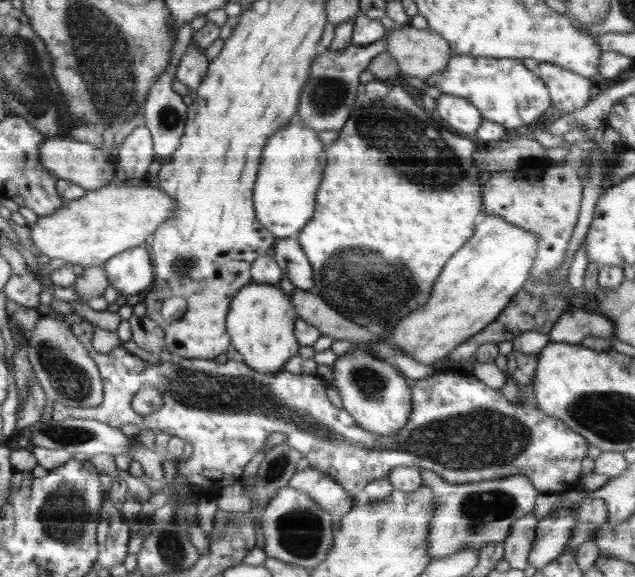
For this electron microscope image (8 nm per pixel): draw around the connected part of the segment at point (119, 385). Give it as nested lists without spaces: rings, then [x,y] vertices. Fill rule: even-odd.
[[[83,319],[79,323],[72,323],[72,325],[70,325],[70,330],[74,332],[74,335],[80,340],[80,342],[82,342],[82,345],[86,348],[86,350],[90,351],[93,360],[96,362],[103,383],[104,395],[102,398],[102,402],[100,402],[100,405],[87,408],[66,407],[58,402],[54,402],[52,419],[56,421],[66,420],[70,418],[98,420],[101,421],[101,423],[112,427],[113,429],[122,429],[127,431],[130,430],[135,436],[138,436],[146,429],[156,432],[166,432],[172,436],[180,437],[181,439],[184,439],[187,443],[192,444],[194,452],[192,453],[192,456],[190,458],[186,459],[186,461],[175,464],[176,473],[186,476],[190,485],[193,485],[193,487],[195,487],[197,491],[200,491],[201,488],[206,489],[206,491],[210,491],[210,489],[214,489],[214,487],[219,490],[220,487],[226,488],[230,485],[239,483],[242,480],[242,471],[244,467],[246,467],[246,465],[250,463],[251,459],[254,458],[254,456],[256,456],[256,454],[263,449],[266,438],[268,438],[268,436],[270,436],[270,434],[272,434],[273,432],[283,432],[284,434],[286,434],[288,438],[284,443],[287,443],[287,445],[291,449],[296,449],[297,451],[300,451],[303,454],[303,457],[310,462],[311,468],[320,470],[324,472],[327,476],[329,476],[332,480],[335,480],[336,483],[338,483],[348,493],[348,496],[350,498],[356,499],[356,501],[358,501],[359,494],[364,490],[364,487],[366,487],[366,485],[369,485],[370,483],[373,483],[377,480],[382,480],[385,478],[387,479],[389,477],[388,475],[391,474],[392,470],[394,470],[396,467],[401,466],[414,467],[418,470],[428,469],[428,471],[434,471],[436,475],[440,475],[443,481],[456,482],[459,484],[484,482],[485,480],[511,477],[510,475],[524,475],[523,477],[526,477],[530,481],[532,487],[534,487],[534,489],[536,489],[536,491],[538,491],[539,493],[559,493],[560,495],[563,495],[566,492],[570,491],[570,489],[576,487],[579,476],[582,475],[582,460],[585,457],[588,457],[588,441],[586,441],[586,439],[584,439],[582,435],[578,435],[578,433],[571,431],[564,423],[561,423],[559,420],[547,417],[544,414],[544,411],[542,411],[538,406],[538,403],[536,403],[536,393],[532,391],[532,379],[534,379],[534,370],[536,370],[536,362],[538,362],[538,353],[526,354],[520,353],[520,351],[512,350],[507,354],[507,371],[504,372],[504,374],[506,374],[506,377],[511,377],[511,379],[514,379],[514,381],[516,381],[516,385],[518,385],[518,387],[520,387],[523,391],[523,399],[517,399],[516,402],[511,403],[510,401],[508,401],[507,398],[503,396],[502,392],[500,392],[499,389],[492,389],[491,387],[488,387],[484,382],[480,381],[480,379],[476,378],[476,376],[471,374],[464,374],[459,369],[451,368],[448,369],[446,372],[436,371],[431,376],[428,376],[424,379],[416,380],[416,384],[411,388],[412,414],[409,416],[408,424],[396,435],[396,437],[393,436],[392,438],[376,438],[374,435],[371,435],[365,430],[362,430],[355,423],[355,421],[352,420],[352,417],[348,414],[348,411],[346,411],[344,408],[335,407],[330,402],[328,396],[326,396],[327,384],[323,382],[318,375],[313,376],[307,373],[295,374],[284,369],[282,371],[276,371],[276,373],[264,373],[260,371],[254,371],[252,367],[248,367],[248,365],[246,365],[246,363],[244,362],[238,362],[229,359],[225,363],[219,363],[212,359],[174,358],[173,360],[168,362],[151,364],[147,361],[144,361],[140,357],[128,352],[128,350],[126,350],[126,348],[122,346],[122,343],[118,344],[118,346],[114,347],[114,349],[112,349],[112,351],[108,353],[98,353],[96,351],[93,351],[93,324],[90,324],[88,320]],[[144,385],[152,385],[156,387],[156,389],[158,389],[158,392],[162,394],[162,402],[164,402],[164,405],[162,405],[161,409],[158,409],[158,411],[154,411],[154,413],[152,413],[151,415],[146,416],[136,413],[136,411],[134,411],[134,409],[132,409],[131,407],[131,401],[132,398],[134,398],[134,394],[136,394],[136,392],[138,392],[138,390],[140,390],[140,388],[142,388],[142,386]]]

